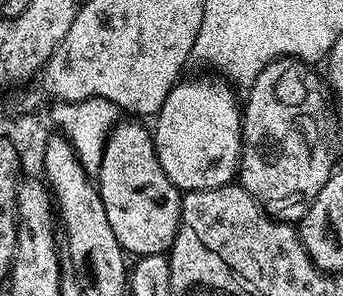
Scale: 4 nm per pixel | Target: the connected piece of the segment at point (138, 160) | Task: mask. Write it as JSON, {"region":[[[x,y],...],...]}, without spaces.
{"region":[[[122,121],[111,131],[96,176],[112,233],[116,233],[116,241],[130,257],[166,255],[178,232],[182,208],[178,186],[164,173],[158,160],[151,128],[142,123],[145,122]]]}

